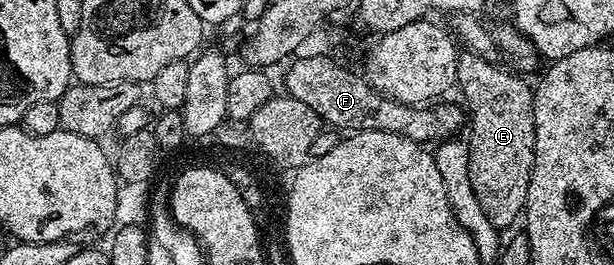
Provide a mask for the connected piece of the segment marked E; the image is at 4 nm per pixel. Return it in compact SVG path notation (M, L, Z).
M464 49L457 60L455 81L458 89L463 89L462 101L469 115L469 130L471 126L471 135L465 138L469 184L481 212L496 228L504 228L513 225L518 218L520 221L527 209L529 180L535 159L535 92L532 83L523 79L526 77L495 65L494 61L483 58L475 50Z

